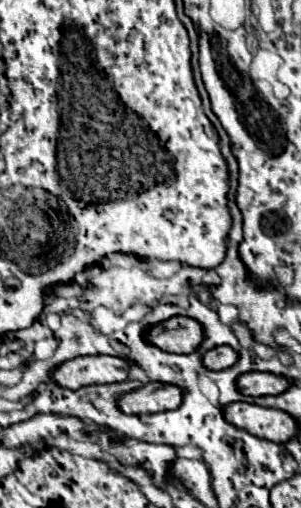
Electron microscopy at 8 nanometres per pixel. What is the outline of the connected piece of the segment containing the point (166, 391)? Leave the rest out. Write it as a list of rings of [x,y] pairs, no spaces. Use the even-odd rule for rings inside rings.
[[[147,383],[119,397],[119,409],[127,415],[159,413],[181,405],[181,389],[165,383]]]

